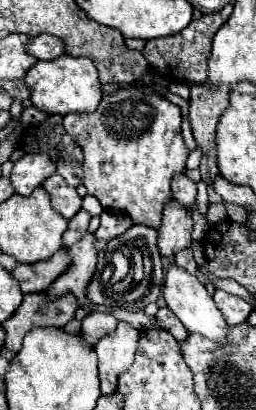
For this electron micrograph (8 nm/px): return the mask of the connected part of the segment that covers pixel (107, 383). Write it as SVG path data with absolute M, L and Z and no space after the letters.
M119 322L115 334L109 334L95 344L95 352L99 358L101 394L113 394L117 390L119 376L127 372L133 362L137 340L139 332L131 324Z

